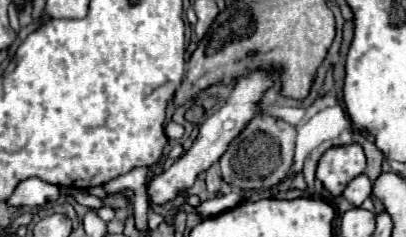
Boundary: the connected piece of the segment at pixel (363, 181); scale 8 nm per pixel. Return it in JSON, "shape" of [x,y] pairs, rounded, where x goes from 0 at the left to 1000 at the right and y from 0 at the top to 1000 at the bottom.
{"shape":[[[889,734],[874,759],[865,759],[865,776],[855,785],[855,810],[845,810],[845,835],[869,878],[884,878],[899,852],[899,835],[909,835],[909,819],[914,819],[914,768],[899,734]]]}

